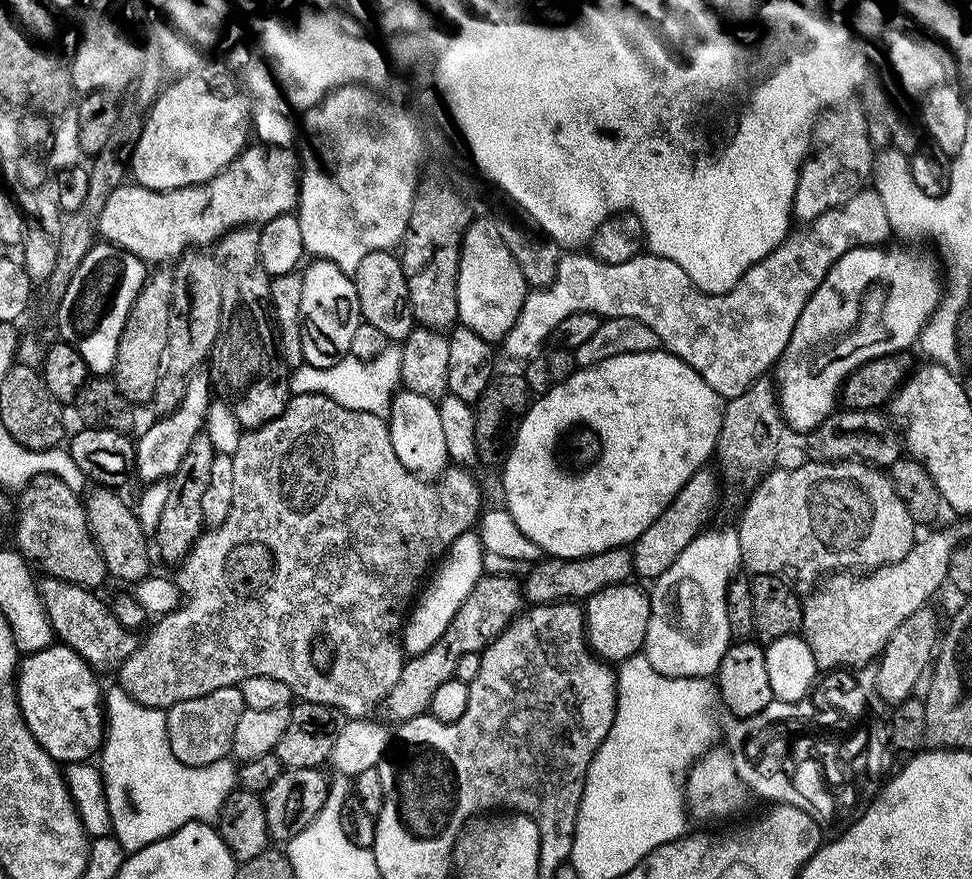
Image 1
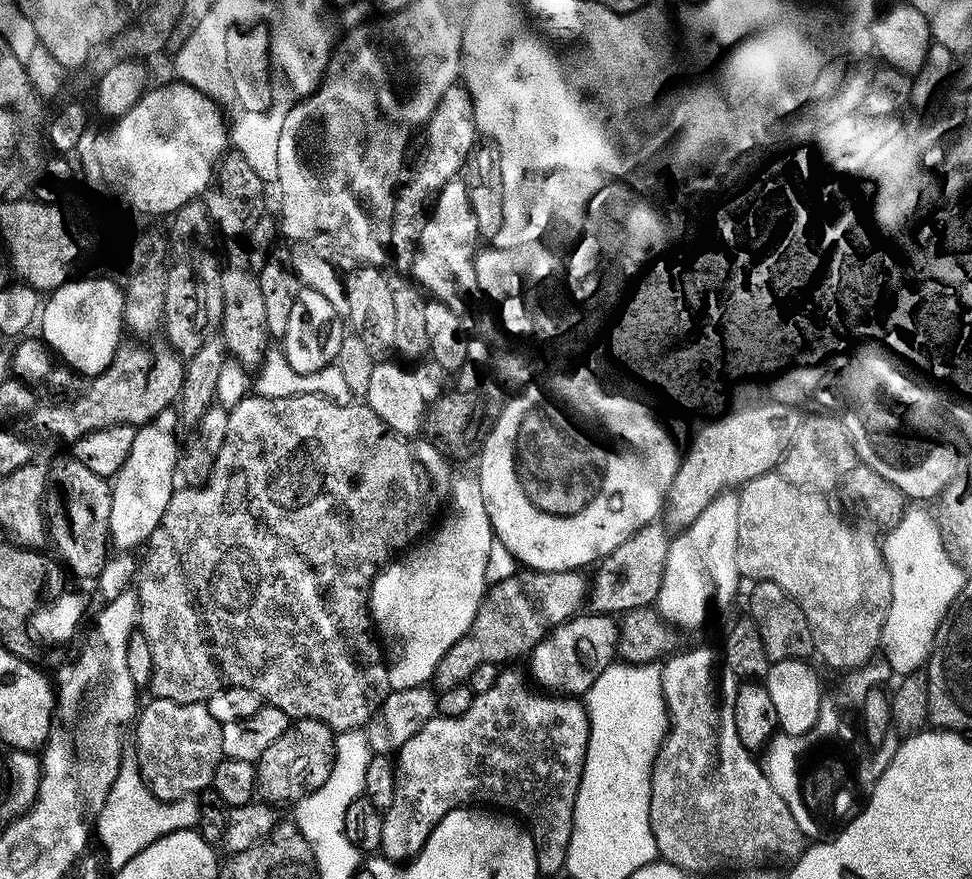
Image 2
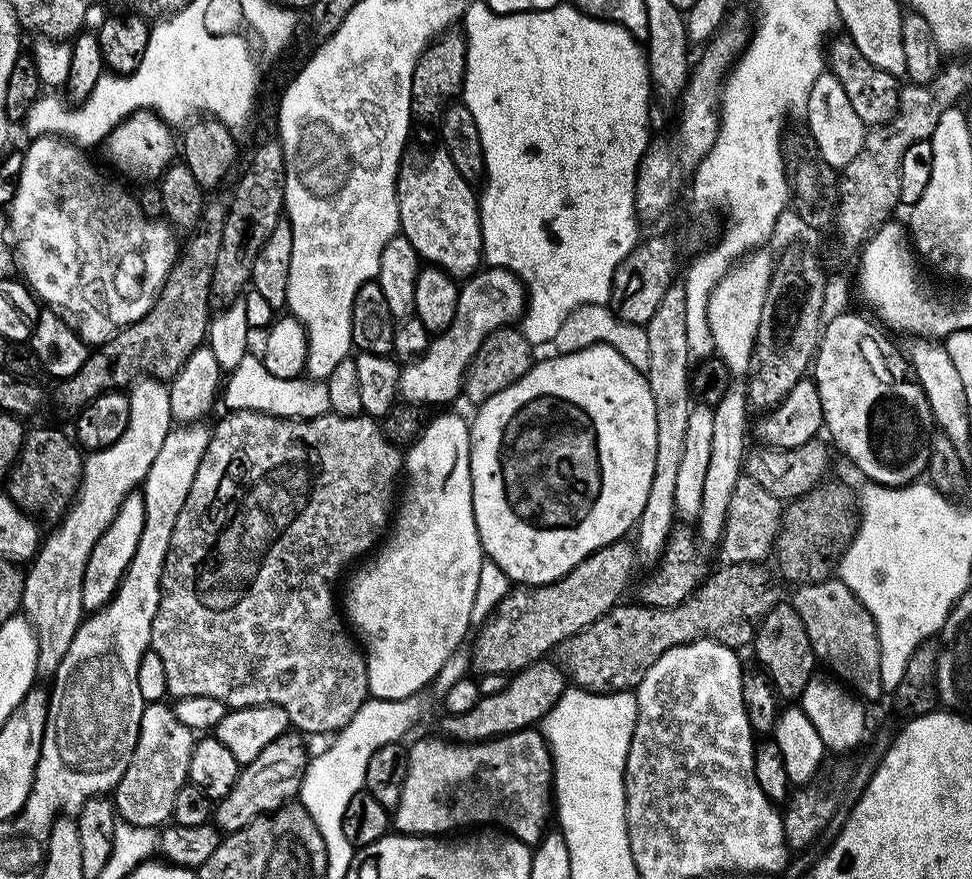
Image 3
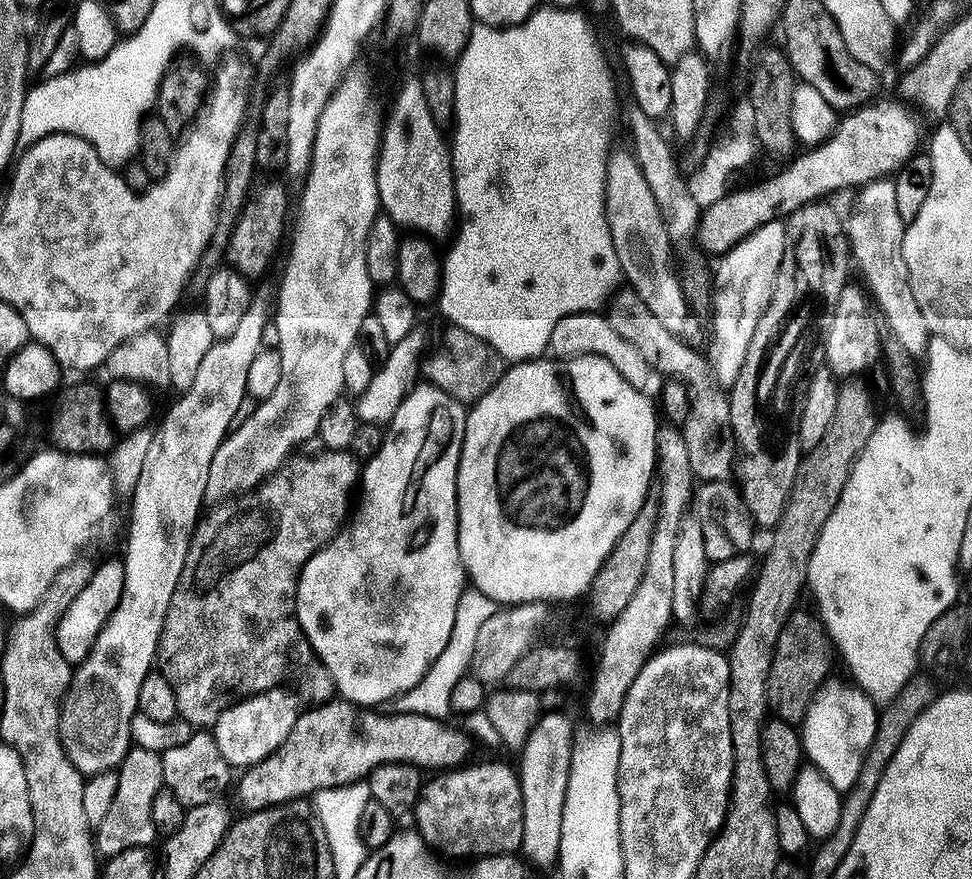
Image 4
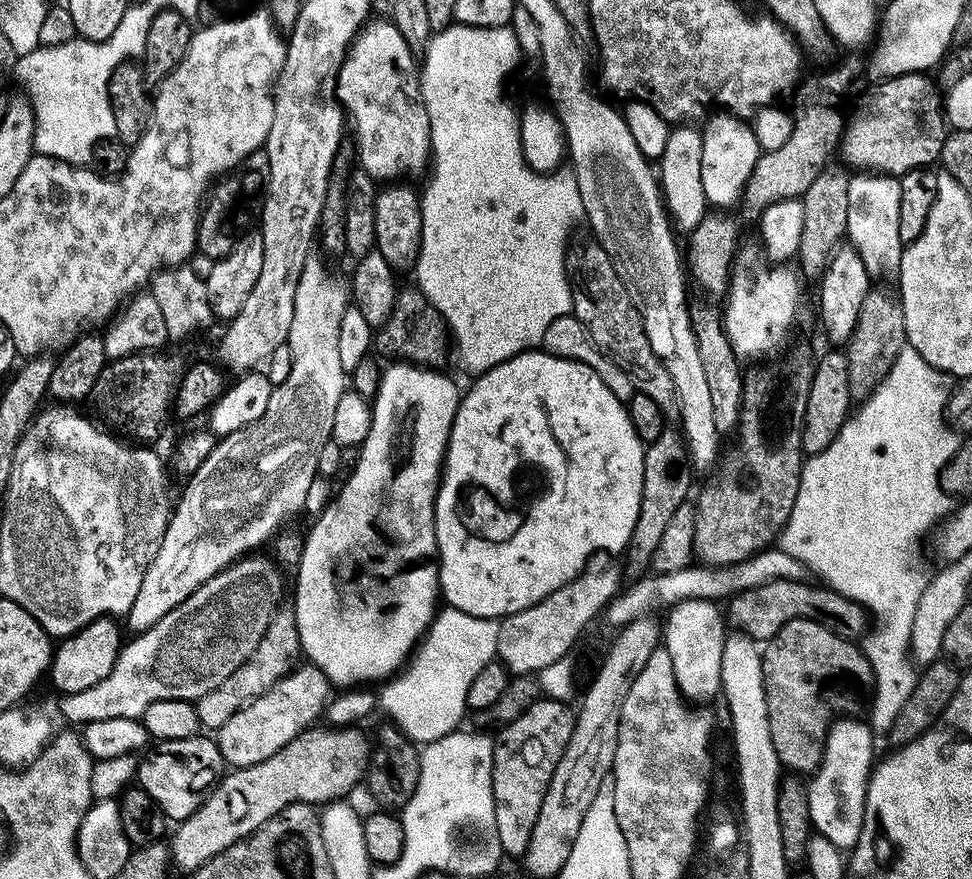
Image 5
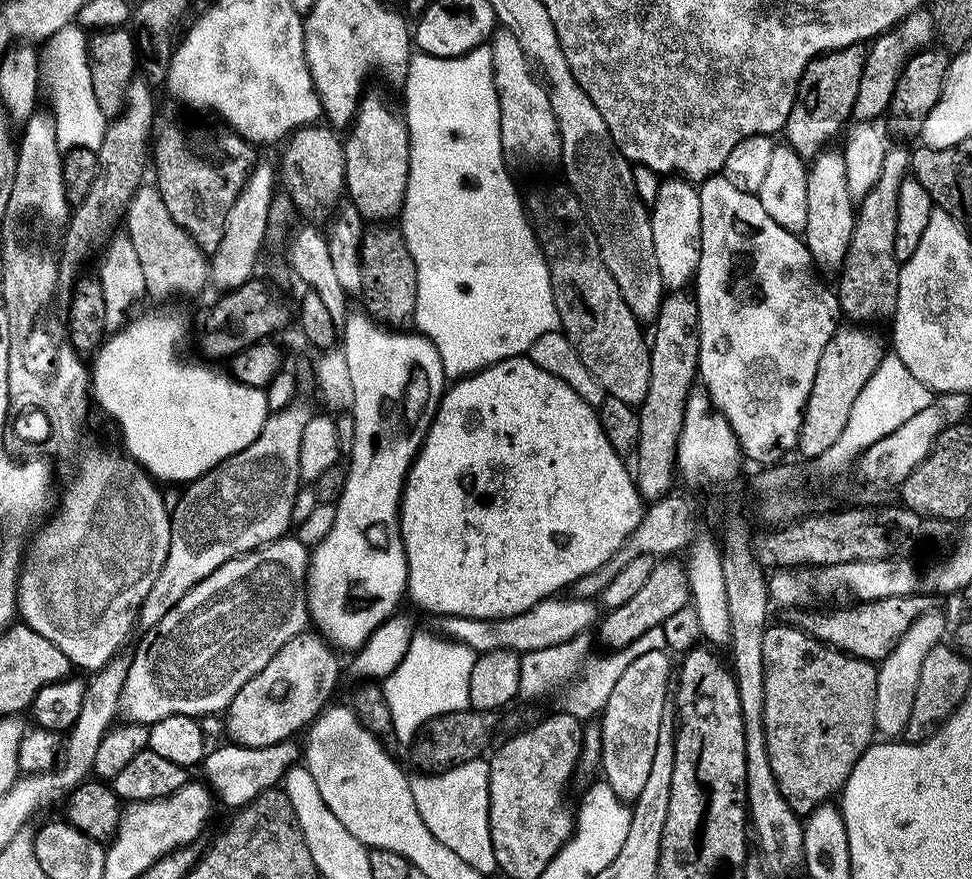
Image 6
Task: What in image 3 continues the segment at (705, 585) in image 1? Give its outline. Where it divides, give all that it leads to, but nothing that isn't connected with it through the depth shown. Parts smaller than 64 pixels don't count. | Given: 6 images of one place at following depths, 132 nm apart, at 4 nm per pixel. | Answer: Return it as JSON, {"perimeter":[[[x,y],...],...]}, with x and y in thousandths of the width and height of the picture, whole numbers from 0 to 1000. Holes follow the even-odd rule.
{"perimeter":[[[753,439],[746,448],[740,452],[735,460],[735,504],[730,511],[730,530],[726,535],[726,553],[722,553],[722,580],[718,588],[718,597],[720,596],[720,605],[718,601],[718,610],[721,615],[724,614],[728,619],[733,619],[742,613],[745,609],[745,595],[749,588],[749,577],[751,576],[751,567],[755,562],[755,553],[761,547],[763,534],[765,531],[767,506],[765,507],[765,495],[771,495],[772,478],[770,482],[770,464],[772,465],[772,456],[764,440],[758,441]]]}

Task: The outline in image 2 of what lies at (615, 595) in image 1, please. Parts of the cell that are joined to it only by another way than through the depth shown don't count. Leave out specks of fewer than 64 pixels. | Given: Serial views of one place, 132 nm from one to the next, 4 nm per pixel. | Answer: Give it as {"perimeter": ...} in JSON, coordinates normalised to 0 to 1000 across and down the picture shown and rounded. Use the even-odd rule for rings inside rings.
{"perimeter":[[[594,699],[578,708],[558,725],[547,737],[547,769],[564,790],[583,790],[600,793],[610,776],[635,750],[634,732],[638,725],[637,709],[626,699]]]}

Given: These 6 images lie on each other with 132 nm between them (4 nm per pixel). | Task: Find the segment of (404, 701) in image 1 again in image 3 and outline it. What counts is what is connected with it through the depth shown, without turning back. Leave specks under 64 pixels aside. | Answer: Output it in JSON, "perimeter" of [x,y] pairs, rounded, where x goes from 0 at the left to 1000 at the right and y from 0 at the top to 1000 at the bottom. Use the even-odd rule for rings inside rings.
{"perimeter":[[[645,613],[634,614],[616,623],[576,660],[528,668],[512,685],[510,695],[493,711],[491,719],[494,720],[486,733],[487,758],[502,769],[514,769],[517,765],[536,765],[552,751],[561,750],[567,737],[575,738],[639,686],[638,677],[645,671],[654,642],[653,622]]]}

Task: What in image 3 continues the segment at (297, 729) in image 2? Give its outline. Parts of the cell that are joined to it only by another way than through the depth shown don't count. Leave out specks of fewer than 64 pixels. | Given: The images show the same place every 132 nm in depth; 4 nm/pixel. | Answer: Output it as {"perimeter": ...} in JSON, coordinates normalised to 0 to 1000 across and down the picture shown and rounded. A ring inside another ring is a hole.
{"perimeter":[[[297,830],[291,837],[282,840],[282,844],[278,844],[278,849],[274,849],[274,853],[261,862],[261,867],[248,873],[237,903],[229,906],[220,919],[220,937],[227,948],[244,947],[273,924],[281,924],[283,919],[308,907],[309,891],[313,889],[319,863],[319,854],[312,841],[314,838],[308,832]]]}

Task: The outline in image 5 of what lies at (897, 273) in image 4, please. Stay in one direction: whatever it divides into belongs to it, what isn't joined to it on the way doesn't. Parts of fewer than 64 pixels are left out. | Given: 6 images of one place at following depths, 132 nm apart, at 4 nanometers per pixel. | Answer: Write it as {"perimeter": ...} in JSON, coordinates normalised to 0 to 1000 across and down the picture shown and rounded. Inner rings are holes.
{"perimeter":[[[881,198],[873,204],[870,230],[870,273],[887,294],[894,315],[901,316],[908,305],[921,306],[928,279],[924,266],[924,225],[926,207],[921,199]]]}

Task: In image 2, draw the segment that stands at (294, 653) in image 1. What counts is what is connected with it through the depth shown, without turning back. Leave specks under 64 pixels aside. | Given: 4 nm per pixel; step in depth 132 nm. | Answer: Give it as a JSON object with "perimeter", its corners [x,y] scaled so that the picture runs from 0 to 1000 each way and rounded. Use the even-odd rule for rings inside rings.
{"perimeter":[[[313,447],[296,452],[274,452],[266,448],[256,448],[251,451],[236,468],[235,476],[233,498],[228,503],[227,511],[223,516],[218,540],[206,554],[185,553],[187,555],[182,554],[178,559],[171,585],[167,585],[167,592],[159,600],[155,612],[151,614],[149,622],[149,626],[151,626],[148,637],[146,633],[142,644],[140,654],[140,675],[144,683],[142,714],[153,727],[154,741],[157,744],[157,762],[154,777],[155,791],[163,795],[178,795],[181,800],[204,800],[206,797],[213,797],[214,792],[220,790],[221,786],[228,785],[230,782],[255,782],[267,790],[273,802],[290,808],[300,819],[314,819],[315,817],[330,819],[340,825],[342,832],[347,835],[373,829],[390,808],[401,786],[397,746],[393,741],[392,729],[388,727],[384,716],[381,713],[379,671],[383,667],[385,656],[391,652],[391,647],[400,641],[408,630],[415,629],[425,617],[431,615],[445,600],[450,588],[454,586],[455,579],[458,577],[465,557],[467,534],[461,529],[463,527],[462,520],[450,506],[445,505],[443,499],[424,499],[419,496],[410,496],[407,491],[399,490],[398,485],[393,480],[393,476],[389,476],[389,471],[385,471],[385,466],[380,464],[378,458],[370,457],[368,460],[368,457],[361,457],[359,460],[349,460],[337,452],[329,451],[327,447]]]}

